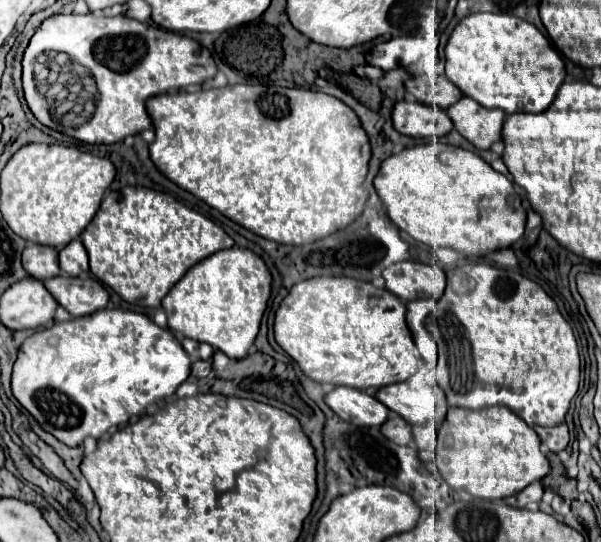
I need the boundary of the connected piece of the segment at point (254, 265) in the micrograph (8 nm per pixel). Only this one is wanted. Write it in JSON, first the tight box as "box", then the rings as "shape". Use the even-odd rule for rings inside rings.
{"box":[162,247,272,359],"shape":[[[240,247],[222,249],[186,271],[162,299],[168,327],[188,339],[212,345],[230,359],[242,359],[250,353],[258,335],[270,285],[272,277],[256,253]]]}

